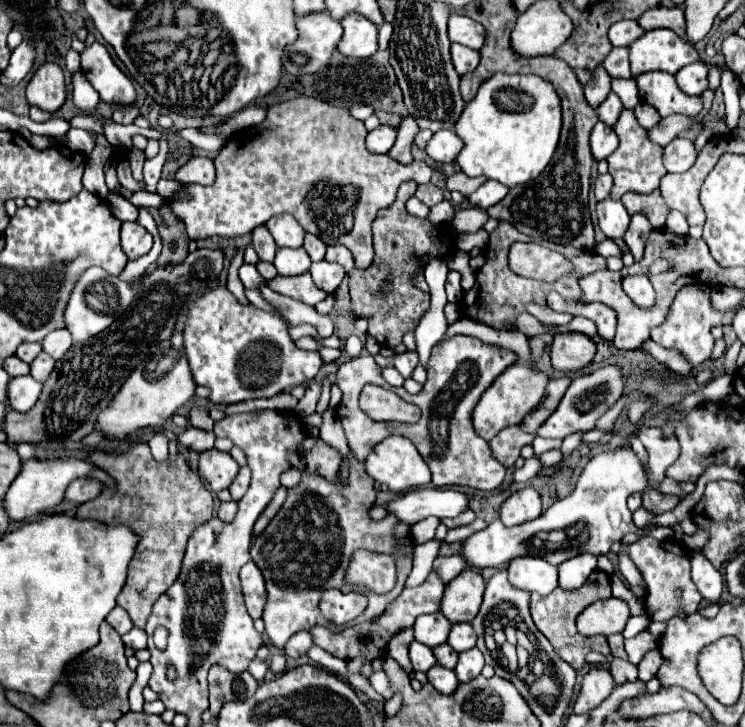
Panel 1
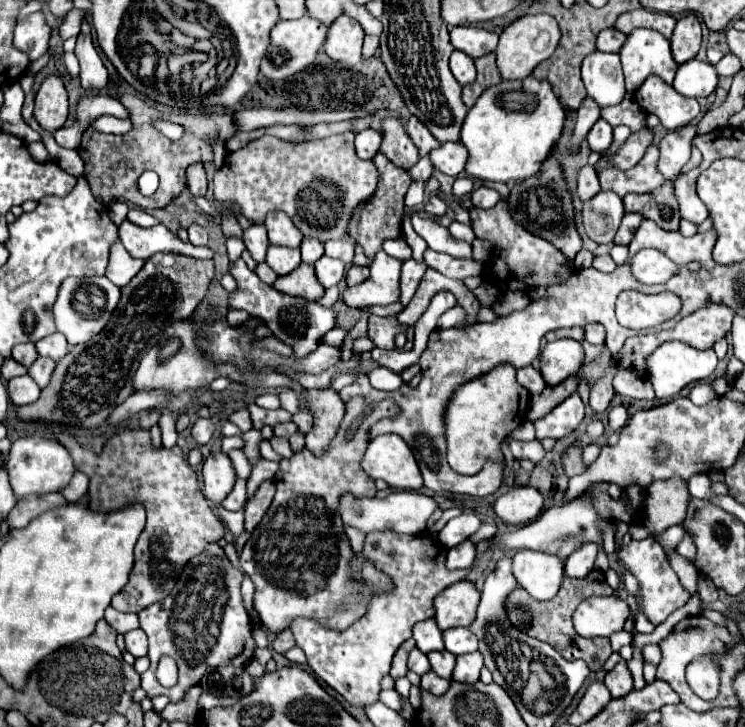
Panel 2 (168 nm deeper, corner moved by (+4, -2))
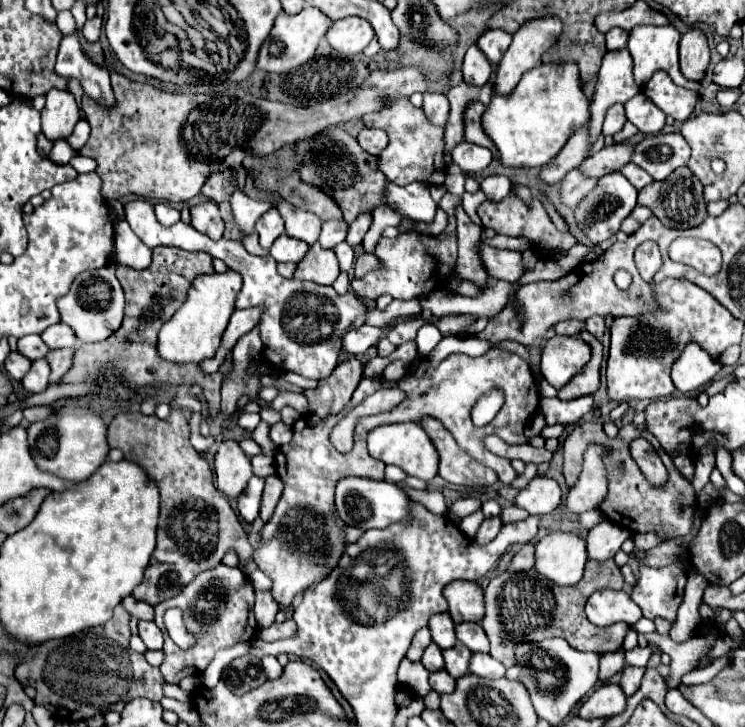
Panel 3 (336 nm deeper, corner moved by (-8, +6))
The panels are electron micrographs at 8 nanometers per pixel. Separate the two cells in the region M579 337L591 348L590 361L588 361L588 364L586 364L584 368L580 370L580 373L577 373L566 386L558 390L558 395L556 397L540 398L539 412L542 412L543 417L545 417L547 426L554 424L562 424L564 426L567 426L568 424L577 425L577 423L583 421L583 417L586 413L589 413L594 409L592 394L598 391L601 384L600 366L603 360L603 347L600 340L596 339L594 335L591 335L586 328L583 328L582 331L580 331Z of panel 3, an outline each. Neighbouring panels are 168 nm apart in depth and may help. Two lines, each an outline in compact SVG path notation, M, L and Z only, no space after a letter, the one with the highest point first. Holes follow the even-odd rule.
M586 328L580 331L579 337L591 348L591 358L588 364L580 370L580 373L577 373L566 386L558 390L559 399L569 400L592 395L600 388L600 366L603 360L602 343L594 335L591 335Z
M592 395L569 400L559 399L558 396L554 398L541 397L539 403L539 412L542 412L545 417L547 426L554 424L577 425L592 409L594 409Z

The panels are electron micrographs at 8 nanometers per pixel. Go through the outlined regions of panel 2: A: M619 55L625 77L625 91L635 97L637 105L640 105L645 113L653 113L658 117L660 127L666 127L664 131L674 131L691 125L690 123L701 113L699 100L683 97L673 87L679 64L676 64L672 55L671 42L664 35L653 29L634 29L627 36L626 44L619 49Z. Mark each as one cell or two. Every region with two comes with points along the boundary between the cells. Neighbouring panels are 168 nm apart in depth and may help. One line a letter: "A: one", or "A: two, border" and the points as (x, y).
A: two, border (672, 84), (657, 75), (651, 75), (634, 94)

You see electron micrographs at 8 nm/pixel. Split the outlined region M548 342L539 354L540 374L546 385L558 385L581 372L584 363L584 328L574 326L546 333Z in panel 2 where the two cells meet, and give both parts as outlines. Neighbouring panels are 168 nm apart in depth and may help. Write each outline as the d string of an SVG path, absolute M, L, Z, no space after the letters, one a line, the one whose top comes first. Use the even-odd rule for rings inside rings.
M574 326L563 329L556 329L555 331L550 331L546 333L546 341L556 341L557 339L570 338L575 341L581 342L585 339L584 328L580 326Z
M570 338L548 342L539 354L539 371L546 385L558 385L568 377L579 374L584 352L582 343Z

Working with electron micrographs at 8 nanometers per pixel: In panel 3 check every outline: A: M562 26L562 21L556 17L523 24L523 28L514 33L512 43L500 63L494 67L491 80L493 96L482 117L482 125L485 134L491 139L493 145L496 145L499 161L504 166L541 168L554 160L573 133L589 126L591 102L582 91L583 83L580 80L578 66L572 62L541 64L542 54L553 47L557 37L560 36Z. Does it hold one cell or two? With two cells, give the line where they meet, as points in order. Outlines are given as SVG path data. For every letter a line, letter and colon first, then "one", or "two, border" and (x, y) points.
A: two, border (541, 64), (528, 69), (510, 93), (505, 96), (500, 94), (493, 95)

